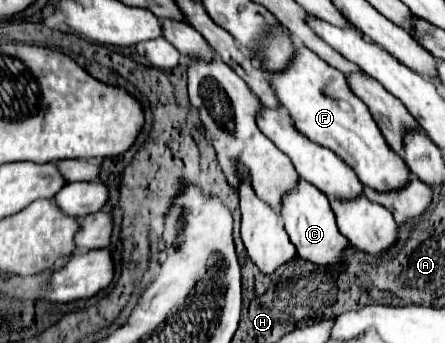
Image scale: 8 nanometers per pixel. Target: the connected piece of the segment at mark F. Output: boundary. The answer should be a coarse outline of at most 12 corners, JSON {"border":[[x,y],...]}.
{"border":[[303,44],[263,72],[313,142],[375,190],[409,170],[347,90]]}

